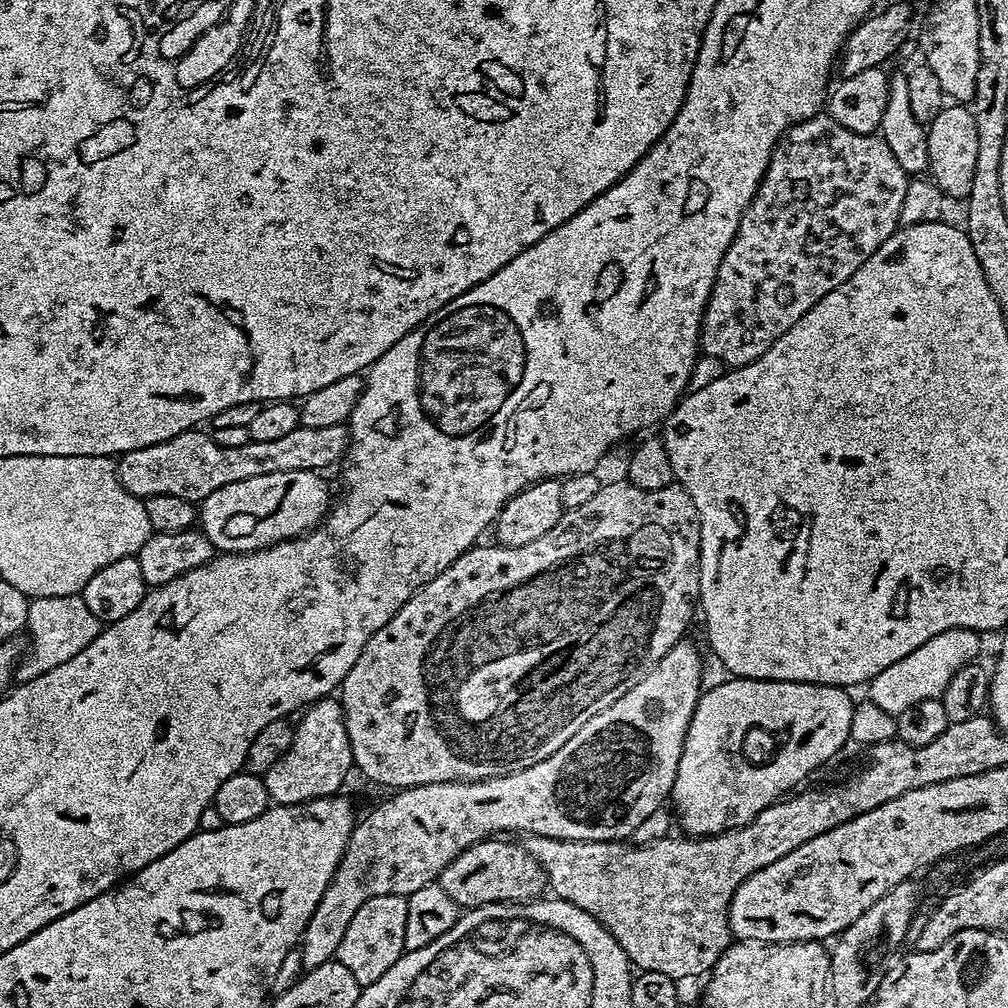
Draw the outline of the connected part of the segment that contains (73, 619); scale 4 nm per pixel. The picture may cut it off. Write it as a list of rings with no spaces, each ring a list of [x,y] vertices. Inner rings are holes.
[[[83,595],[37,596],[29,599],[26,632],[32,635],[32,644],[30,640],[30,655],[22,664],[23,679],[32,680],[35,676],[54,670],[54,666],[62,666],[62,662],[70,662],[74,654],[86,650],[86,646],[94,642],[101,627],[102,621],[90,614]]]

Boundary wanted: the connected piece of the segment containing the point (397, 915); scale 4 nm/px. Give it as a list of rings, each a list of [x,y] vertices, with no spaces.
[[[379,896],[370,898],[370,902],[362,902],[358,906],[358,914],[350,918],[350,926],[346,926],[346,934],[342,934],[342,942],[338,942],[335,959],[339,960],[350,974],[362,986],[378,982],[394,962],[403,956],[406,949],[406,910],[408,901],[402,896]]]

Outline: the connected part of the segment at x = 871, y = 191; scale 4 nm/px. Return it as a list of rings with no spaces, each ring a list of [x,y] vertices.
[[[817,114],[792,125],[784,133],[784,137],[776,143],[776,148],[772,151],[772,157],[768,163],[768,169],[758,190],[754,194],[750,206],[742,214],[738,234],[734,234],[734,242],[730,242],[730,250],[726,250],[722,266],[718,268],[716,281],[704,311],[704,321],[700,327],[700,347],[703,355],[722,358],[726,366],[740,368],[744,364],[754,362],[762,354],[766,354],[770,345],[778,338],[782,338],[782,334],[786,334],[786,330],[790,330],[790,326],[794,326],[794,322],[798,322],[798,318],[802,318],[802,314],[806,314],[806,310],[810,310],[810,306],[820,303],[829,294],[835,292],[838,286],[849,283],[852,277],[859,273],[862,262],[866,262],[870,258],[870,254],[874,254],[878,250],[878,246],[882,246],[886,242],[886,238],[894,235],[900,224],[900,215],[906,202],[906,186],[909,179],[909,173],[905,172],[904,167],[898,162],[898,158],[890,150],[890,146],[879,134],[855,132],[842,126],[833,116],[827,114]]]

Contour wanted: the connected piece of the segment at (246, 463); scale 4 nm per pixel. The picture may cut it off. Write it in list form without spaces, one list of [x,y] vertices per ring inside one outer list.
[[[344,424],[318,429],[299,427],[275,442],[249,440],[246,446],[218,446],[204,430],[183,432],[166,442],[130,450],[119,457],[116,472],[122,486],[130,494],[147,498],[154,494],[174,494],[193,502],[206,499],[214,490],[242,478],[258,478],[258,474],[278,474],[282,470],[325,470],[335,460],[343,461],[348,450],[348,429]]]

